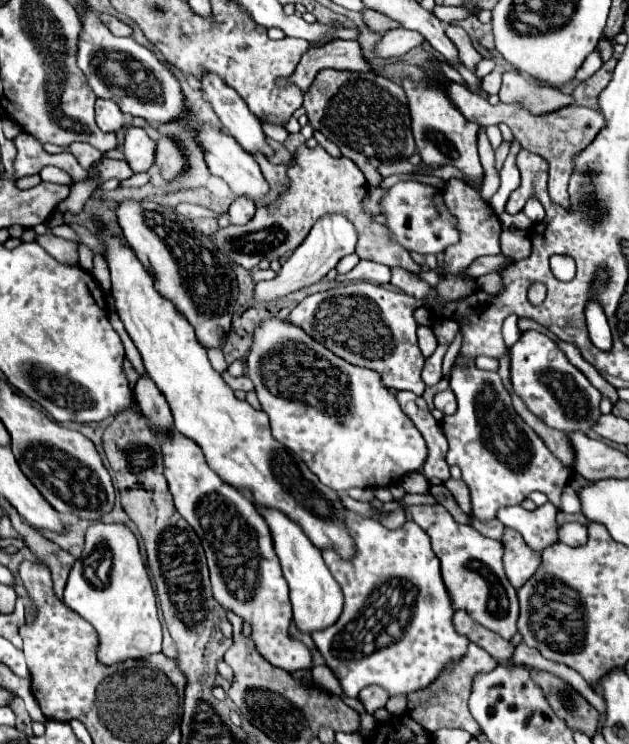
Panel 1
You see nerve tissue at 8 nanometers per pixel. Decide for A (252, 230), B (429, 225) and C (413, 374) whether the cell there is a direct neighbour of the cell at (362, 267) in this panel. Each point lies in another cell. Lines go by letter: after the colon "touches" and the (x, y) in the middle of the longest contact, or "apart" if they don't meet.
A: touches (376, 262)
B: apart
C: touches (367, 281)

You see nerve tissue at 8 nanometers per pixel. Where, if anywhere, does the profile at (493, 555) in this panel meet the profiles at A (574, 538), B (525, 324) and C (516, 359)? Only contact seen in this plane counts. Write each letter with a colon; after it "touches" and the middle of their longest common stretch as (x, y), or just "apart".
A: apart
B: apart
C: apart

